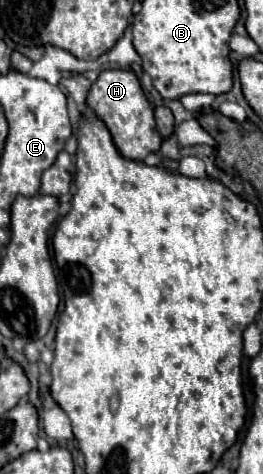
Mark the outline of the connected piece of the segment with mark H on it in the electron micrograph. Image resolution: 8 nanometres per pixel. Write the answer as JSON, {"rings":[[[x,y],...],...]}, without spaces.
{"rings":[[[123,69],[101,71],[99,79],[89,89],[87,107],[97,115],[97,119],[101,119],[107,125],[113,137],[113,143],[117,145],[119,153],[125,159],[143,161],[149,153],[159,151],[163,139],[155,129],[153,111],[149,109],[145,93],[133,71],[123,71]]]}

